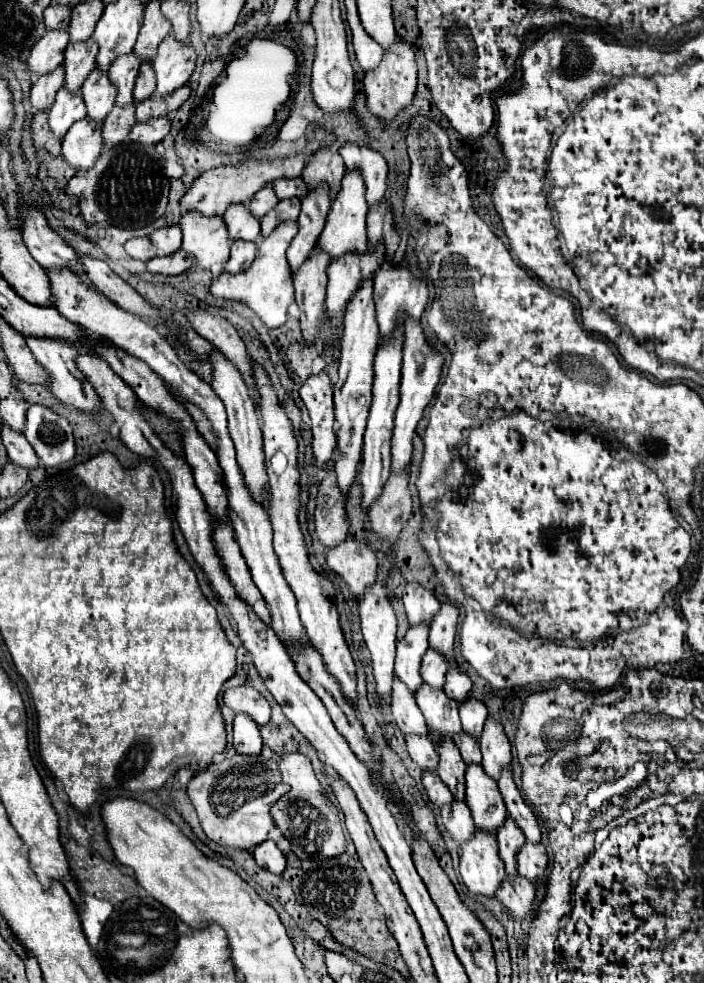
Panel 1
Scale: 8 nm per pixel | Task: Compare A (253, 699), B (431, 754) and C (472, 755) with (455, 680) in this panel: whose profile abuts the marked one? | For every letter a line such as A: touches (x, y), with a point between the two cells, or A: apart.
A: apart
B: apart
C: apart

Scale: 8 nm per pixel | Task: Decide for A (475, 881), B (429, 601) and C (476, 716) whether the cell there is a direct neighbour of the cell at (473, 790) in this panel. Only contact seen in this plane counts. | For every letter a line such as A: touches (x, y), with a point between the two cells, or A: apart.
A: touches (485, 832)
B: apart
C: apart

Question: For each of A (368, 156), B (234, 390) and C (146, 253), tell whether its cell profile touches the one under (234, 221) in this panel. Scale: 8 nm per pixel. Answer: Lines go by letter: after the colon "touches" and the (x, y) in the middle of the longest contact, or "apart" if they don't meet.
A: apart
B: apart
C: apart

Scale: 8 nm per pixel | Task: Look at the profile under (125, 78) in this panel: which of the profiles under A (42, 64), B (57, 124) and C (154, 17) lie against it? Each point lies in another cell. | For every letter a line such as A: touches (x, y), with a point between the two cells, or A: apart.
A: apart
B: apart
C: touches (137, 57)

